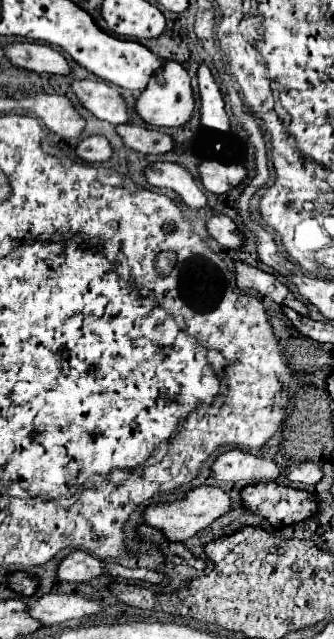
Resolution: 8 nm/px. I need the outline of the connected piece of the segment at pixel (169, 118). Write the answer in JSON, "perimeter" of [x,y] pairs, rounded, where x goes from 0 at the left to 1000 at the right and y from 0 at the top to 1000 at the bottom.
{"perimeter":[[[497,97],[485,128],[449,128],[443,138],[425,147],[413,147],[407,172],[419,185],[455,197],[479,197],[479,200],[557,197],[581,178],[581,144],[563,113],[533,97]]]}

